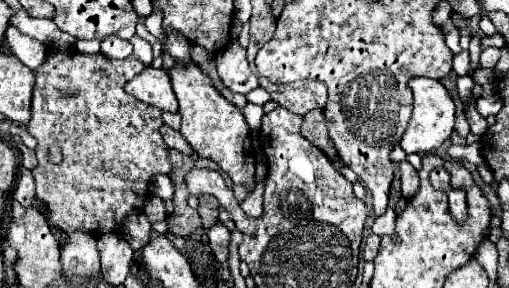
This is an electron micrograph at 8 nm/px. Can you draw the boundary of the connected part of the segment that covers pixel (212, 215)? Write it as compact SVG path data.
M210 195L198 197L198 215L202 219L202 227L210 229L218 221L218 201Z

